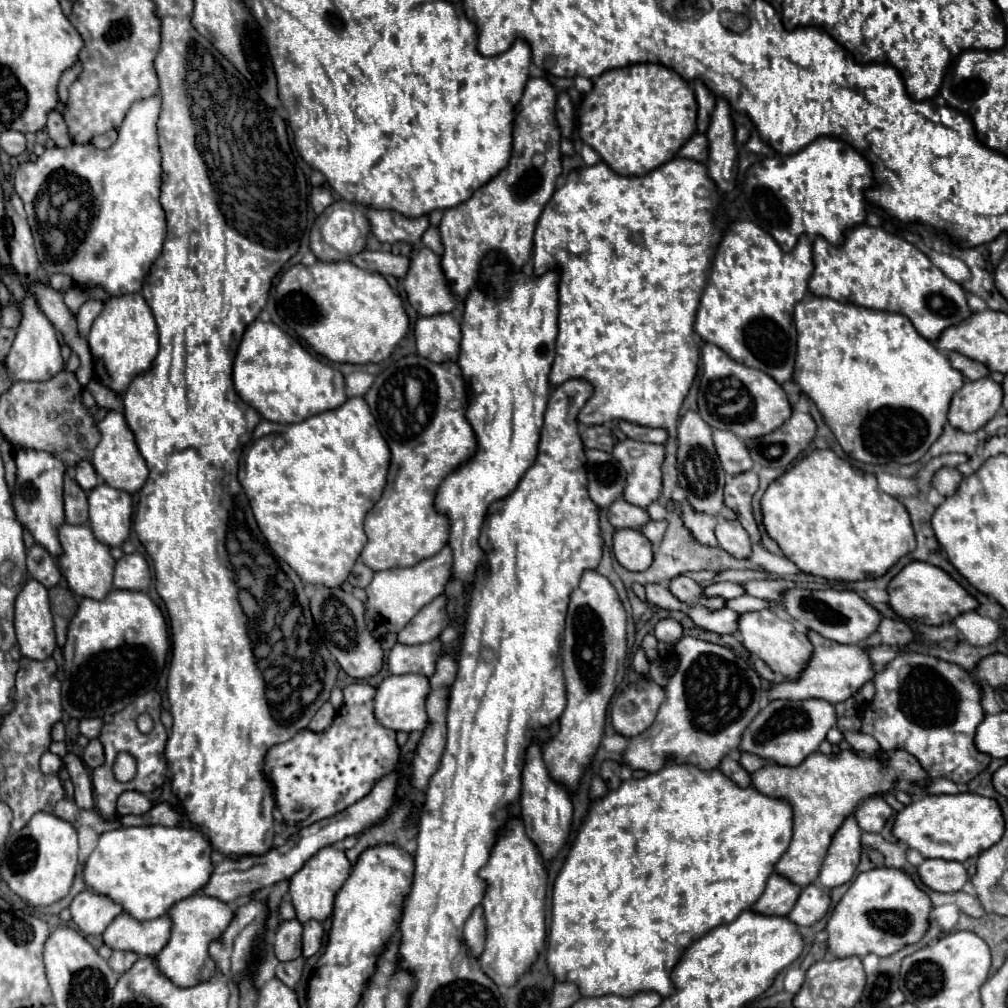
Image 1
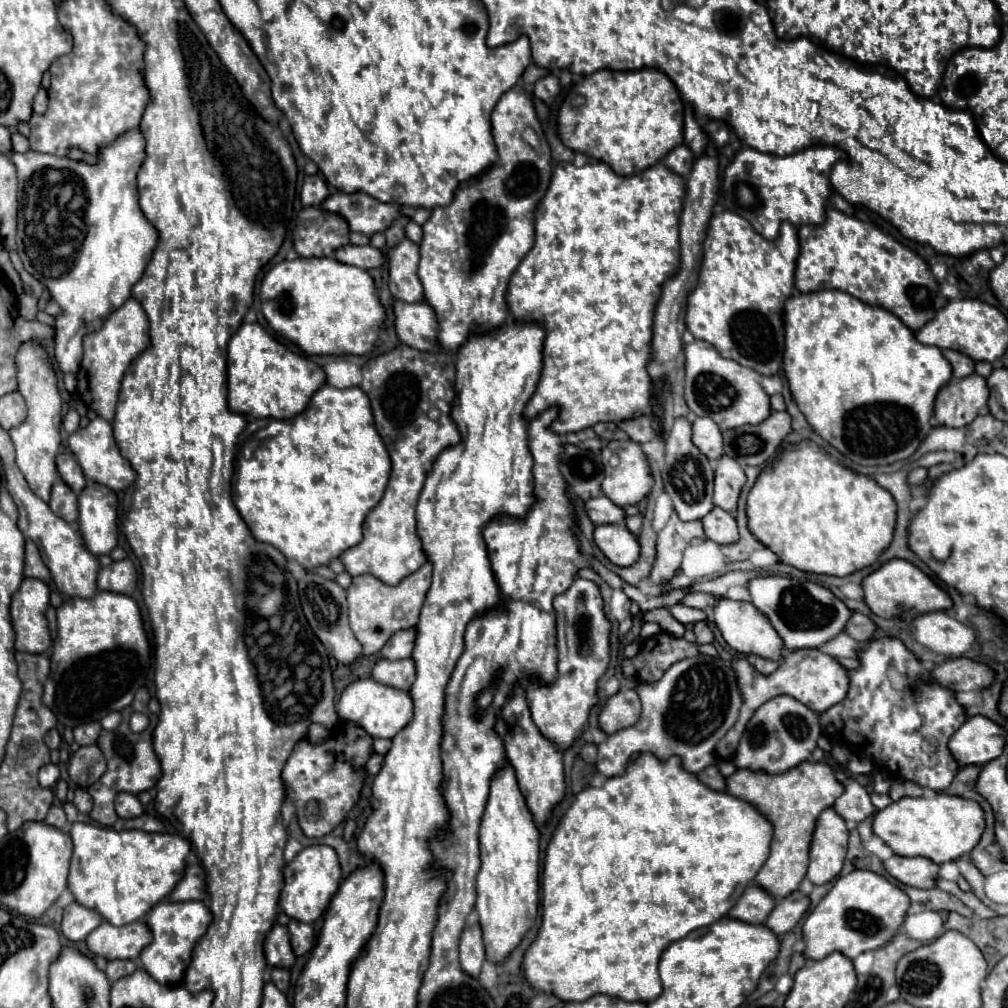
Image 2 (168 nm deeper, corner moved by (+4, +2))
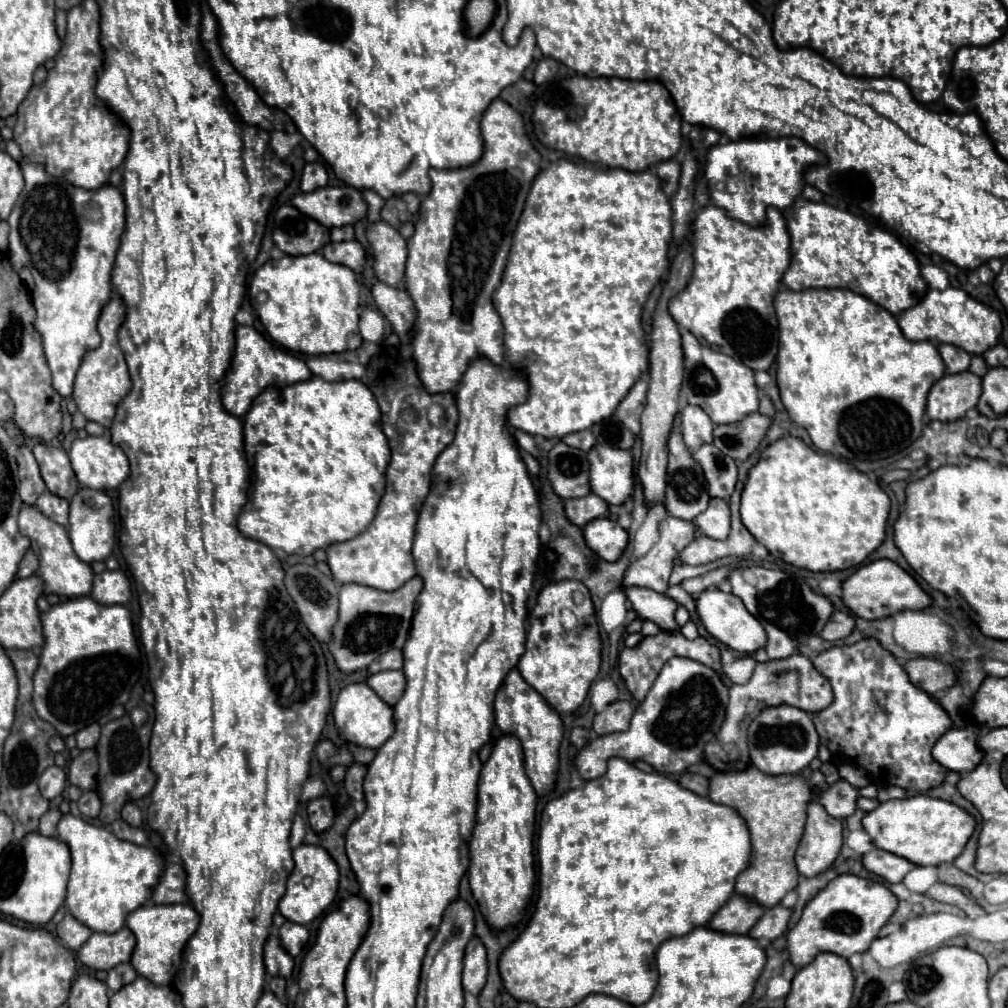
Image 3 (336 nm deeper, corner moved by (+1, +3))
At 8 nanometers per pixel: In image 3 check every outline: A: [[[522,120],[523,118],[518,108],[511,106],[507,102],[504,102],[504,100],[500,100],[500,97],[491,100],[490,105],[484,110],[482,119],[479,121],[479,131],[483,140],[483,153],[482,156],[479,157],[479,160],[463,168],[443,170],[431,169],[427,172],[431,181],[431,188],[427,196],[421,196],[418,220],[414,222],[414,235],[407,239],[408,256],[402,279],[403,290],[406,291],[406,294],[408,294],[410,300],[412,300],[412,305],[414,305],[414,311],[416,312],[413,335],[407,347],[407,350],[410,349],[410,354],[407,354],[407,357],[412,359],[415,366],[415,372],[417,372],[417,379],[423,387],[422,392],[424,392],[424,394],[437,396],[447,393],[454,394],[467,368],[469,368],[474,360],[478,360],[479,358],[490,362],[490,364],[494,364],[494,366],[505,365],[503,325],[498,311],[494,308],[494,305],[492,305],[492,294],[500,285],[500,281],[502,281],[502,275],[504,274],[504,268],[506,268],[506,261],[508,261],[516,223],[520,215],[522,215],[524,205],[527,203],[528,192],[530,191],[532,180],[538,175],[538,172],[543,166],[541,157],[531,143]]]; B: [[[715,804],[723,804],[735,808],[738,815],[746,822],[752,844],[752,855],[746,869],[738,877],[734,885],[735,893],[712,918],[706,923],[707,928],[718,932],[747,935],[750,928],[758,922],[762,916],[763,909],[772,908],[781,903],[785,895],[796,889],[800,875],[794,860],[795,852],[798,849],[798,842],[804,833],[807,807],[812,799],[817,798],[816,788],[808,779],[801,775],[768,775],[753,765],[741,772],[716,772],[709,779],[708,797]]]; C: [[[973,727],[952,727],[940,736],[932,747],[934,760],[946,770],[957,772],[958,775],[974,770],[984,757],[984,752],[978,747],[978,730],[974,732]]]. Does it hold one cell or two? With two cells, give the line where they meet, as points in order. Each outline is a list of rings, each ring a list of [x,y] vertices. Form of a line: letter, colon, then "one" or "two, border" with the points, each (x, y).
A: one
B: two, border (735, 893), (751, 899), (762, 909)
C: one

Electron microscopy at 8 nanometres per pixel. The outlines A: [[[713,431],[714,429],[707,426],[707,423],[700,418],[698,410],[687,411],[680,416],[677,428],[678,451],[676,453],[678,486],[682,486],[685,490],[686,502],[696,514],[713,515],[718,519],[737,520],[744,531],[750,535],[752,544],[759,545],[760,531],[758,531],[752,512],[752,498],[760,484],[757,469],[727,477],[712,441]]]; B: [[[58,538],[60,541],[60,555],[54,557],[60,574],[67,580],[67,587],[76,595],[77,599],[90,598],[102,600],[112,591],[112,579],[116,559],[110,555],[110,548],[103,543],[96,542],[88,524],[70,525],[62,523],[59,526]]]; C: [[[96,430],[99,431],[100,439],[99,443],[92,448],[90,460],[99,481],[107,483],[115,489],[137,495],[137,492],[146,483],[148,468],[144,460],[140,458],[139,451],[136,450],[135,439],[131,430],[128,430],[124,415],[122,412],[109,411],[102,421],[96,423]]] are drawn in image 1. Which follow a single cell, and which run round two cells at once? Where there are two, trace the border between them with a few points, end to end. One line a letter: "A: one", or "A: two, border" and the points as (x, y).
A: two, border (728, 477), (723, 487), (723, 501), (735, 515), (736, 519)
B: one
C: one

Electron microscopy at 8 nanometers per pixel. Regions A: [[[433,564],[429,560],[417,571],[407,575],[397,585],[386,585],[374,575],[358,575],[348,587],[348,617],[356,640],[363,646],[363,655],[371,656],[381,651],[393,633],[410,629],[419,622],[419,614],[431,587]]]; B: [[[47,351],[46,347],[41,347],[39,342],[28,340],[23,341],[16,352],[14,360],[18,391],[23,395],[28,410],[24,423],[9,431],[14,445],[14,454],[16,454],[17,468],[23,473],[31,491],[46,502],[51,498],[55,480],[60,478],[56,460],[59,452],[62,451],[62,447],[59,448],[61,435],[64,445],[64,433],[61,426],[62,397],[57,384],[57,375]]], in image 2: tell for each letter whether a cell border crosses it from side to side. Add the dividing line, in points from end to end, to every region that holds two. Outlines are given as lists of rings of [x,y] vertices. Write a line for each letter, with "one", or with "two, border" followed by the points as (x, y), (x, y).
A: one
B: one

